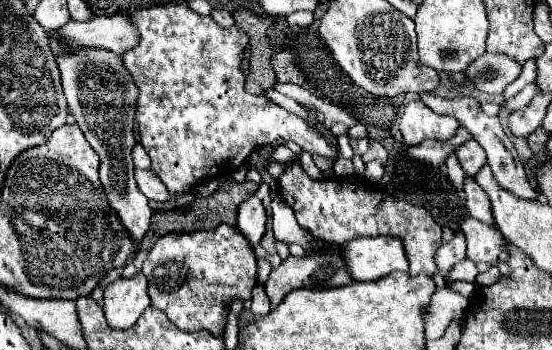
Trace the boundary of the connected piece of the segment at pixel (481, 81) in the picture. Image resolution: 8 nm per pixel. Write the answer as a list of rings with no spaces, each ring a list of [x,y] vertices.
[[[486,52],[478,60],[474,60],[466,70],[472,70],[472,82],[466,76],[468,84],[474,84],[482,92],[500,94],[510,82],[514,82],[522,70],[522,64],[514,62],[504,54]]]

